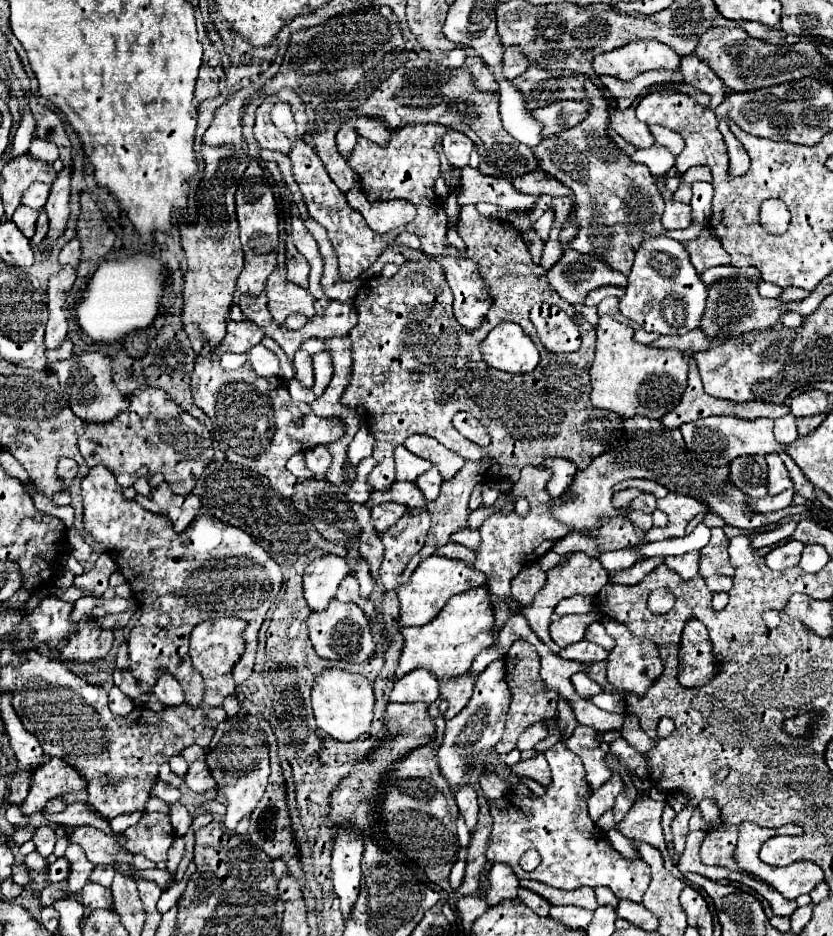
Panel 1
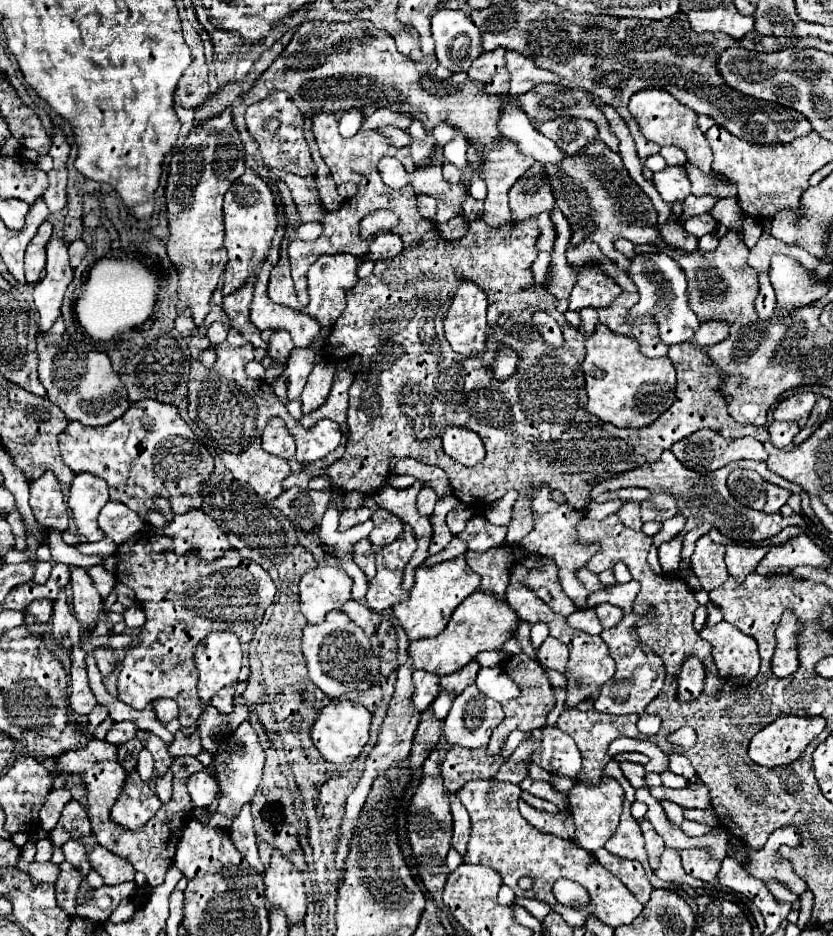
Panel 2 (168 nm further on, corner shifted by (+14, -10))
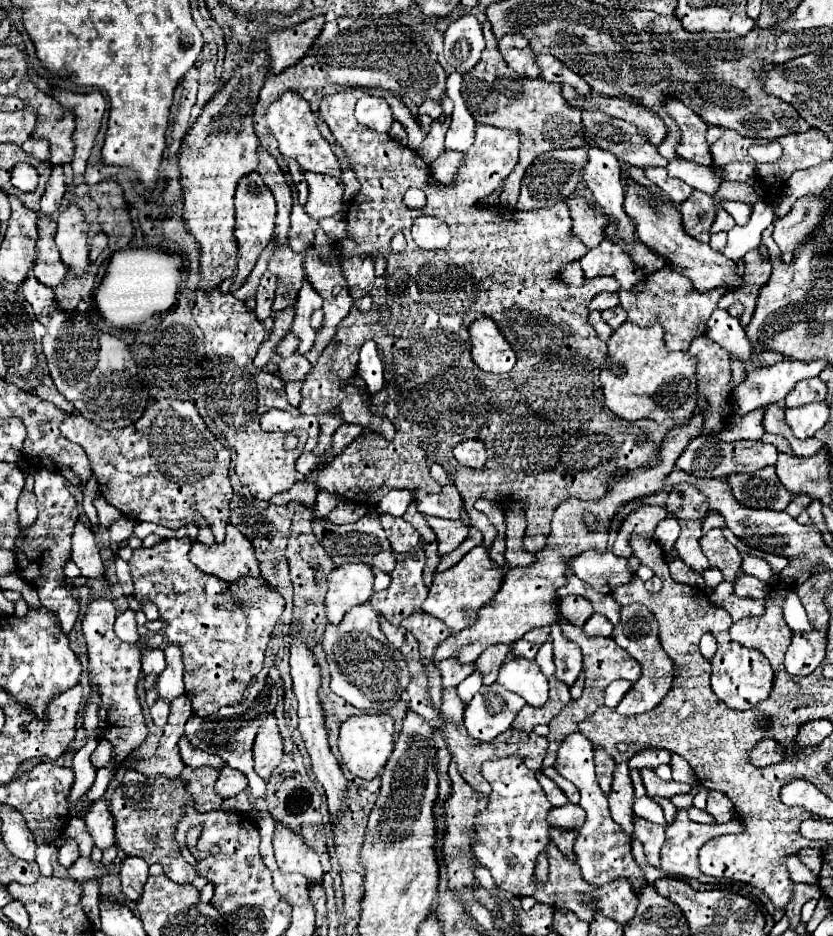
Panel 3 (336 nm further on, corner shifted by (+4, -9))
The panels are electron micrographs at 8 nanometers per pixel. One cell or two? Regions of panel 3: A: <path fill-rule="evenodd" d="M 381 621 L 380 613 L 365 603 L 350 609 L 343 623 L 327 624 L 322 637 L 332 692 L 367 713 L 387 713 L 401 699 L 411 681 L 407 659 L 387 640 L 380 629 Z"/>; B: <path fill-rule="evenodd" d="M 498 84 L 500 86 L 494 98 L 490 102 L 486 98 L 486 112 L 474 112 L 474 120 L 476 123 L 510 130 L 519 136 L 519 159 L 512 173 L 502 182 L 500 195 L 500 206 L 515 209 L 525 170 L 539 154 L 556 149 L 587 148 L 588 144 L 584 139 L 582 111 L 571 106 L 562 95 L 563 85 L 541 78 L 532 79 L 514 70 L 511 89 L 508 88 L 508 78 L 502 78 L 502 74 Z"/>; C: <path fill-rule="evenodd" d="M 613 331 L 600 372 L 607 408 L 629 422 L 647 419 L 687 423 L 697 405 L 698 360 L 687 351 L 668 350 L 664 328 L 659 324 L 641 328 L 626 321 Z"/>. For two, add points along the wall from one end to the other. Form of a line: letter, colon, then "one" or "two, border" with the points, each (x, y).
A: one
B: one
C: one

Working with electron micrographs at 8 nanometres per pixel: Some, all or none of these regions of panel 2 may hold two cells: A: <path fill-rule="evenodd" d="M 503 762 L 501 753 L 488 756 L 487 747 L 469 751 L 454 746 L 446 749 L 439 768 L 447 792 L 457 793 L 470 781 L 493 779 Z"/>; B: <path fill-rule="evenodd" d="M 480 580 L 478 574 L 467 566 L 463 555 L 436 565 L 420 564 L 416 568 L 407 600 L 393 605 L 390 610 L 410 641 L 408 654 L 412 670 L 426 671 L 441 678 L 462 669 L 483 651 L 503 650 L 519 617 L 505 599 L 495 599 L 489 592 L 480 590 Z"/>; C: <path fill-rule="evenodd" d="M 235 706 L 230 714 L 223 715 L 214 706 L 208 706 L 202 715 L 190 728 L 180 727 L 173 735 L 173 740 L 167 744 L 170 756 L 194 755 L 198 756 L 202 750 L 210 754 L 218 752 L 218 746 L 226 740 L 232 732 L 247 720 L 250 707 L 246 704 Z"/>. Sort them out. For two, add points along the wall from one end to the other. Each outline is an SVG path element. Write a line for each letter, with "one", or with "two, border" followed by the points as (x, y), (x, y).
A: one
B: two, border (479, 588), (451, 613), (440, 632), (434, 636), (424, 636), (410, 641)
C: two, border (178, 732), (188, 733), (195, 727), (198, 730), (200, 744), (203, 749)

